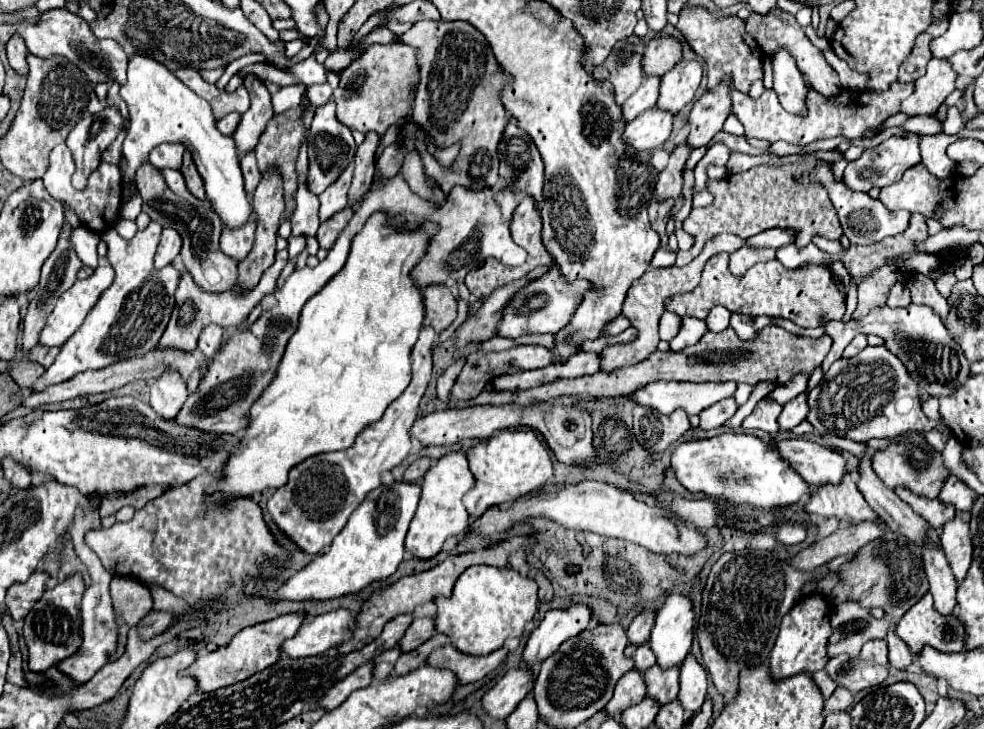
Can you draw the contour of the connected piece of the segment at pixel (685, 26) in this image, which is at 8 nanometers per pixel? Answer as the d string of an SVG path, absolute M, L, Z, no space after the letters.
M684 6L676 27L681 31L689 46L705 58L707 62L707 78L709 84L707 88L713 88L721 82L721 78L725 74L733 76L733 86L737 90L749 90L749 86L763 78L763 70L761 70L761 60L763 54L759 50L759 46L753 42L753 38L745 32L745 22L737 16L725 16L725 18L715 18L705 6Z

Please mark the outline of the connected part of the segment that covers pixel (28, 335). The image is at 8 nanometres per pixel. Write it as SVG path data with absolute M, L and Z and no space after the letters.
M65 226L65 228L63 228L63 234L61 234L61 238L59 238L59 242L57 242L57 248L55 248L55 250L51 252L51 256L45 260L45 264L43 264L43 268L41 268L41 280L39 280L39 284L37 284L37 288L35 288L35 296L33 296L33 300L29 302L27 314L25 314L25 318L23 318L23 336L21 336L21 358L23 358L23 360L29 360L31 348L39 344L39 332L43 330L43 326L45 326L45 322L47 322L47 318L49 318L53 306L55 306L55 302L59 300L59 296L61 296L67 288L73 286L79 268L83 266L81 260L77 258L77 254L73 252L69 240L67 240L67 238L69 238L69 232L71 232L71 228Z

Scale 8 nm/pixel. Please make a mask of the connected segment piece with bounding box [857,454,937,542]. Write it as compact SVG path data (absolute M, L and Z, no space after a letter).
M865 454L861 468L859 468L859 490L865 496L867 504L877 512L877 516L893 530L899 532L903 536L907 536L913 542L923 542L921 534L923 530L927 530L927 534L931 534L931 538L937 538L935 530L931 530L927 526L927 522L923 522L923 518L919 518L919 514L915 514L911 510L911 506L907 506L893 490L887 490L887 486L883 486L883 482L879 482L877 474L871 468L871 458Z

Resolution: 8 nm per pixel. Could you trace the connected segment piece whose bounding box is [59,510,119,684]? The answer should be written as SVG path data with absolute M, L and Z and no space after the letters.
M77 510L77 516L75 516L75 528L71 528L71 534L73 534L73 544L75 544L75 552L77 556L81 558L81 562L89 568L89 574L91 574L91 586L85 590L83 594L83 604L81 604L81 616L83 616L83 644L81 648L71 656L71 658L65 658L61 664L59 664L59 670L63 670L65 674L69 674L77 684L85 684L91 676L95 676L95 672L105 666L111 658L111 654L115 654L117 650L117 644L119 644L119 626L115 622L115 612L111 608L111 600L107 596L107 586L111 582L111 574L103 568L103 564L99 562L97 554L83 542L83 534L91 528L99 528L101 526L101 518L95 510L91 512L81 512Z

